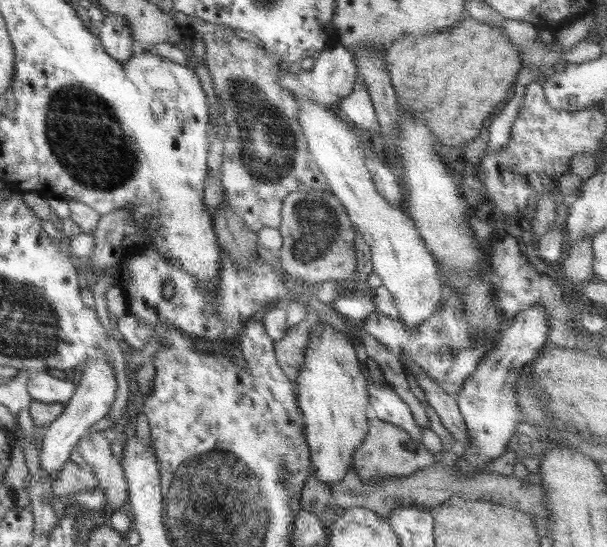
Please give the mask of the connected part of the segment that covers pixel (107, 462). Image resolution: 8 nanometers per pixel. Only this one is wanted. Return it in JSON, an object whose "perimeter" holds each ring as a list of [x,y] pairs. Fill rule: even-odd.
{"perimeter":[[[100,432],[86,433],[78,441],[76,449],[93,471],[96,487],[100,488],[106,497],[107,507],[102,516],[123,508],[129,496],[128,483],[122,465],[112,455],[111,443]]]}

